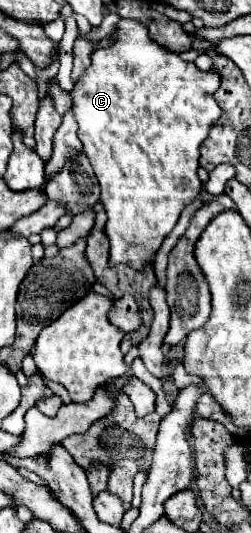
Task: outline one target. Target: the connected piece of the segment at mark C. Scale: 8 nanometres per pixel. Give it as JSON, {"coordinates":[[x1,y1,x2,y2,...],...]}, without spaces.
{"coordinates":[[121,19,117,23,117,31,115,31,115,45,107,47,107,49,97,49,91,53,91,67,87,69,87,73,81,77,81,81,75,85,71,99,73,99,73,111,75,111,75,119,79,125,79,139,83,143,83,153,89,157,91,167,95,171,95,177,99,181,101,187,101,203,105,207,107,213,107,223,105,223,105,235,111,243,111,257,109,263,111,265,119,265,125,263,137,271,143,271,145,265,151,265,155,259,155,253,159,251,163,239,171,233,171,229,175,227,181,211,185,205,189,205,195,197,199,197,203,183,197,177,197,167,199,167,199,145,201,141,209,135,211,127,221,119,221,109,213,99,213,93,219,89,219,75,213,71,199,71,193,63,181,61,179,55,175,53,167,53,161,45,157,45,155,41,151,41,151,37,147,35,147,29,131,19]]}

